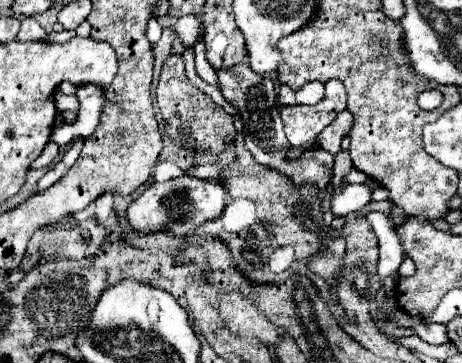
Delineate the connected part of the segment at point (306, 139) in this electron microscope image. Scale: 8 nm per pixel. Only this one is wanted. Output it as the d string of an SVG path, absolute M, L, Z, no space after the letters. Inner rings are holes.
M338 80L324 84L324 98L320 104L286 106L281 110L281 119L286 138L292 146L302 146L305 151L316 149L316 136L322 132L338 112L346 110L346 92Z

